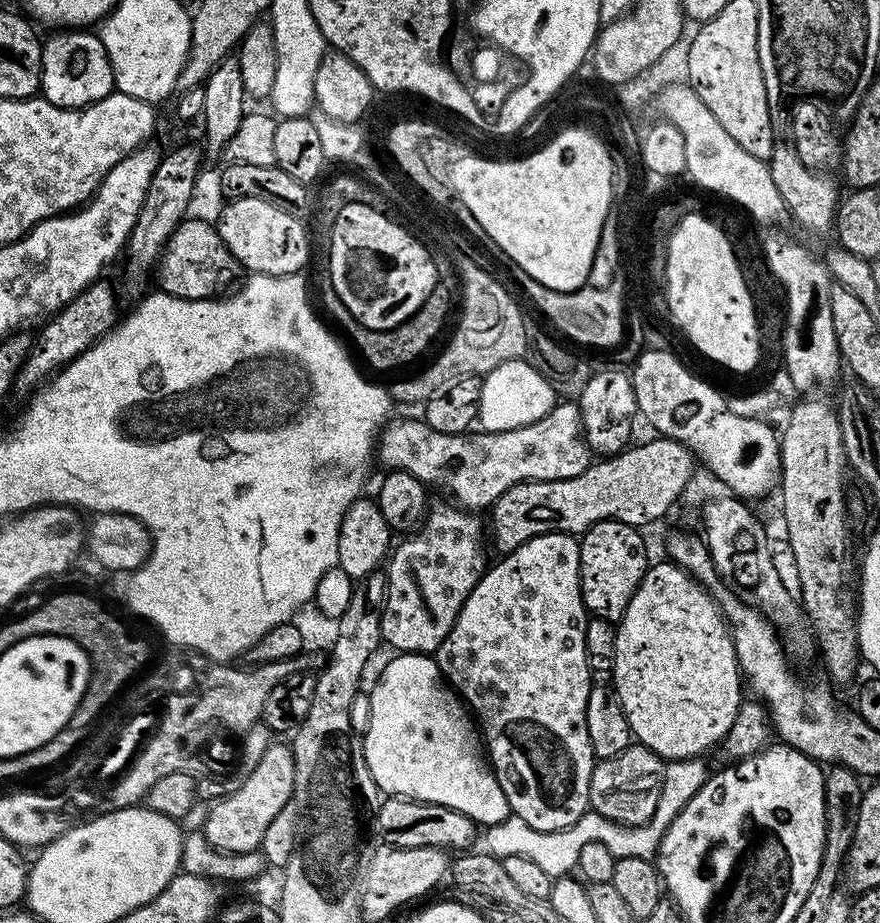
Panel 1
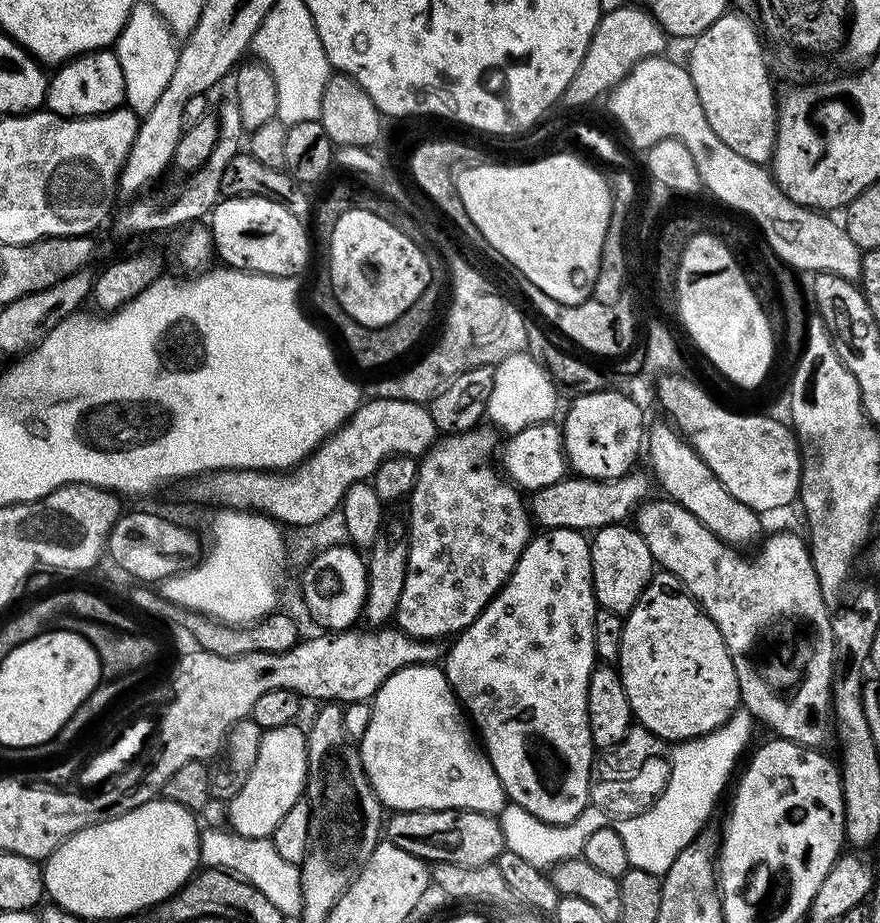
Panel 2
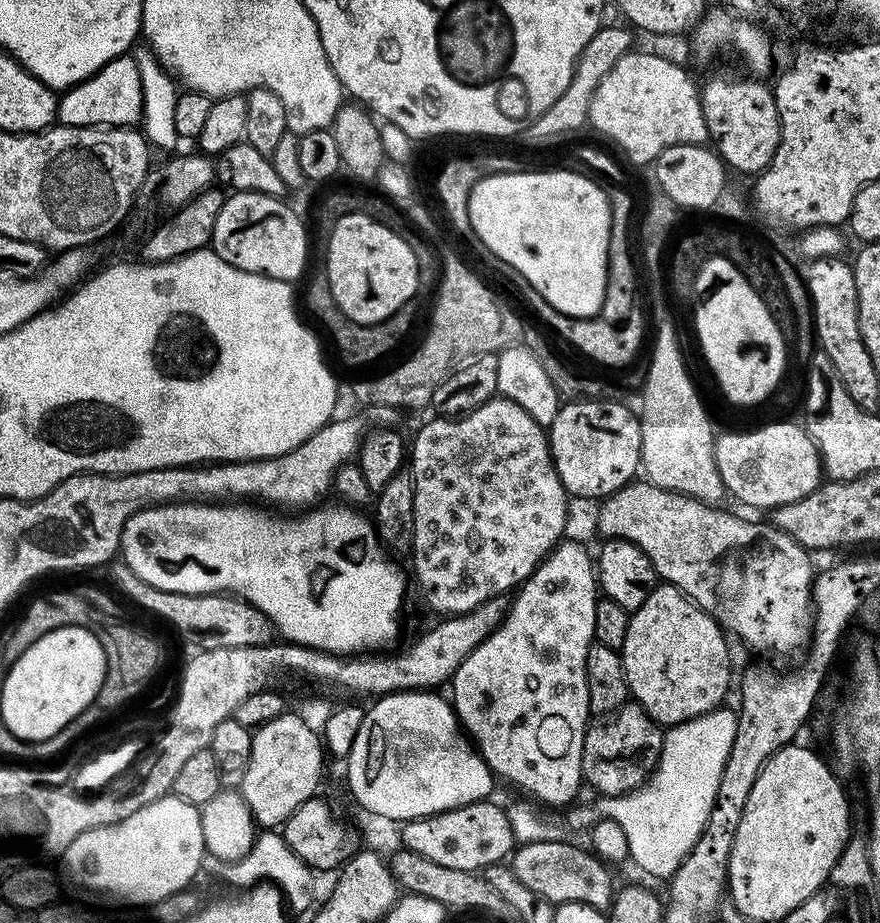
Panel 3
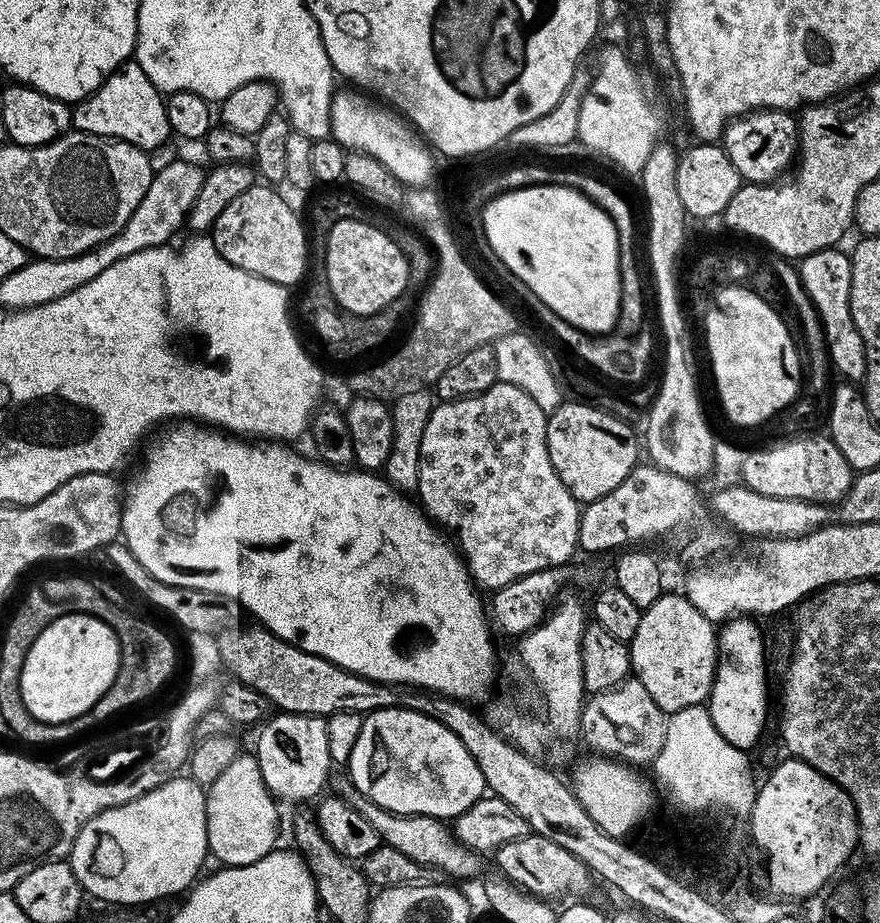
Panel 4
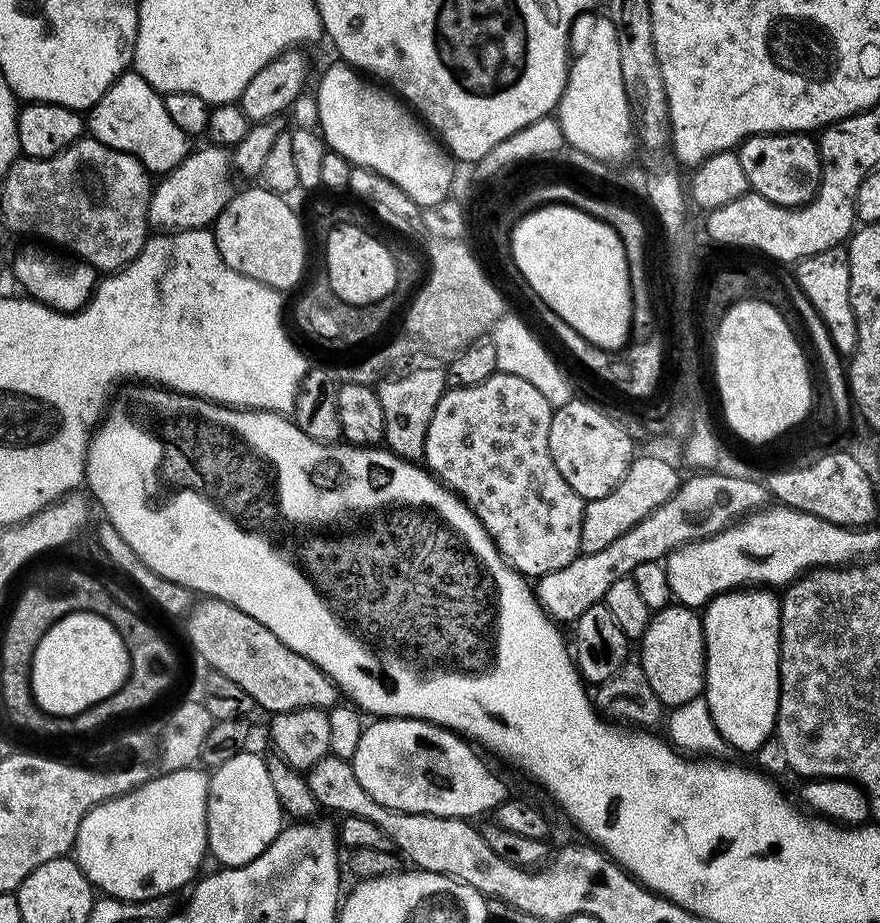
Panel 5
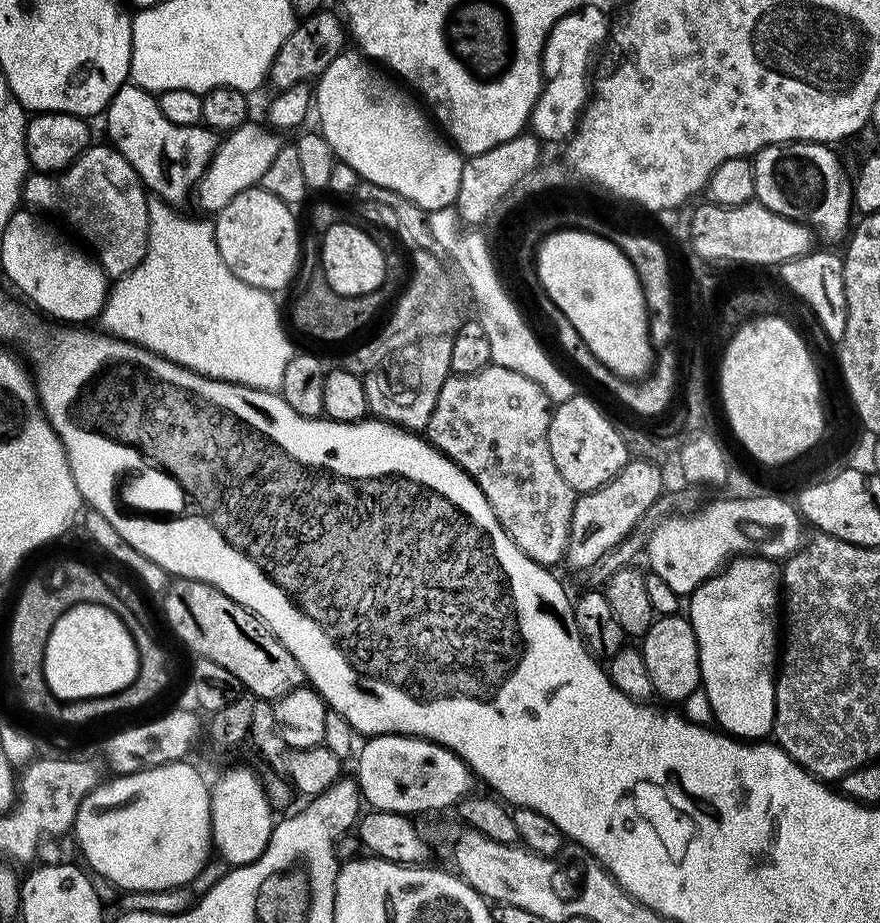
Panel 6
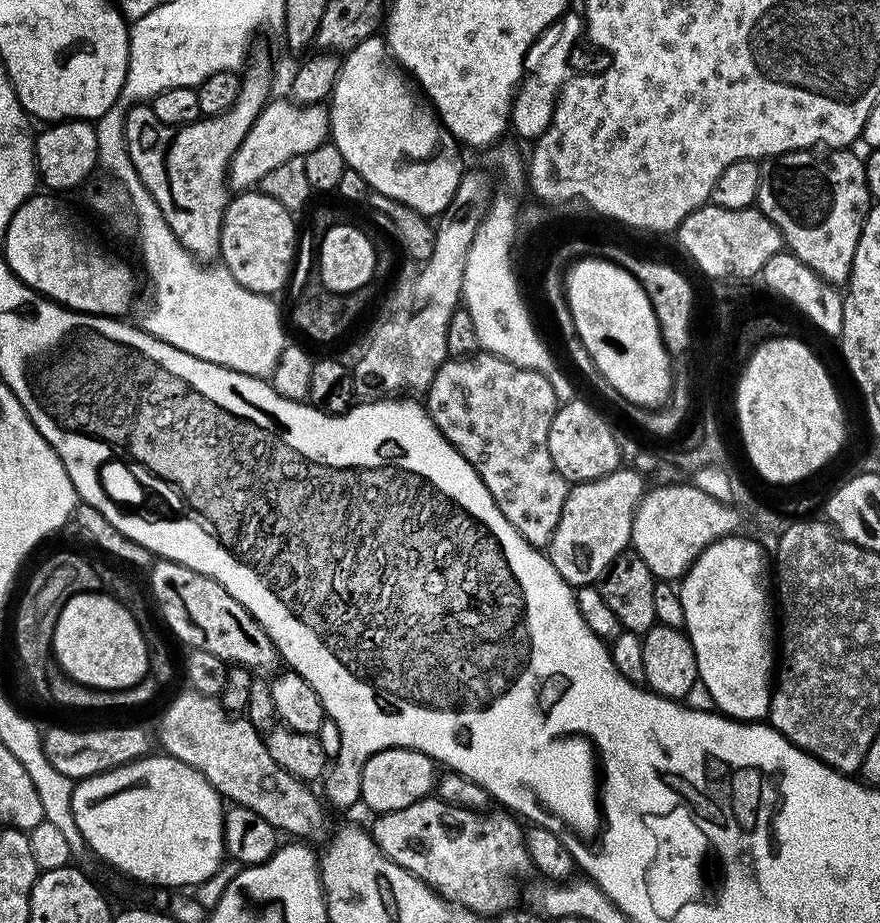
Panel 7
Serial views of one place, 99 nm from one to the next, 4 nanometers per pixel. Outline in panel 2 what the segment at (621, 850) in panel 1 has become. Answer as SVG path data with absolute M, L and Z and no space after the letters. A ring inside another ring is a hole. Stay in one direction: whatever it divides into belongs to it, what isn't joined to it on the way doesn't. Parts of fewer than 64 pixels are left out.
M741 706L722 726L698 738L681 740L671 749L670 778L662 794L653 800L645 812L639 812L636 816L622 816L615 821L614 827L618 837L622 838L629 868L646 870L646 874L663 877L670 866L674 866L674 858L678 858L681 850L705 827L704 819L715 810L728 779L729 784L733 779L741 763L740 755L749 751L752 727L754 721L750 710ZM511 802L505 803L504 809L498 813L498 819L502 826L502 838L507 851L518 854L525 862L531 862L534 866L545 870L551 870L564 860L574 860L581 855L586 840L590 834L609 827L610 817L601 808L589 806L574 818L574 822L565 824L547 824L542 822L530 810Z

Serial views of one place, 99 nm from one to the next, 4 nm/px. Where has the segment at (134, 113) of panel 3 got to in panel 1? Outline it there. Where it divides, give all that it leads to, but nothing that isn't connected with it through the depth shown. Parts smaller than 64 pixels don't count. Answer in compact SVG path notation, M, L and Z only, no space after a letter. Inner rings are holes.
M60 30L43 41L40 50L40 91L43 99L59 108L85 108L115 89L106 46L92 30Z

